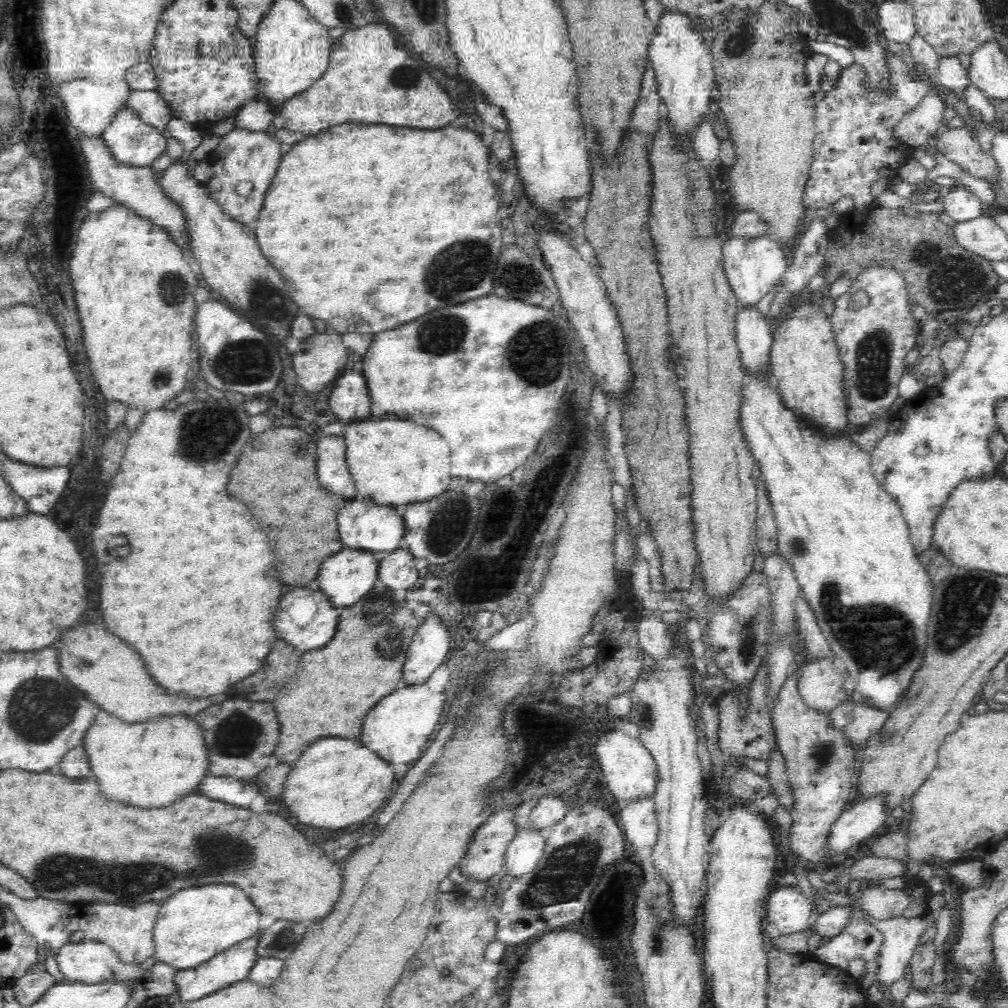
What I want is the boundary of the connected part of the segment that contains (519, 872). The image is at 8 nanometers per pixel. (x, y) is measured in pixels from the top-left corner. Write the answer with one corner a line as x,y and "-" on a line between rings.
518,830
516,838
507,846
501,874
518,880
534,872
544,847
545,841
540,832

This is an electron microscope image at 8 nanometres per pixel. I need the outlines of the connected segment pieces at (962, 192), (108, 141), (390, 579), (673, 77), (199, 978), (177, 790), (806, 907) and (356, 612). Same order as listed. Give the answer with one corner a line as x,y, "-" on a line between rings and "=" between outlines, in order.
956,184
942,198
944,211
957,223
970,222
983,214
985,207
980,199
966,187
=
126,106
106,129
102,141
114,164
126,168
151,167
166,152
166,136
142,122
=
403,548
379,557
377,579
390,590
410,590
419,575
419,566
414,557
=
664,14
664,18
658,24
657,34
649,46
649,62
656,78
656,94
663,104
665,125
671,139
671,147
678,151
690,152
692,142
696,140
696,132
702,126
704,117
709,113
709,106
712,98
710,93
715,86
715,72
713,69
713,58
710,55
710,46
706,45
702,37
691,32
691,27
682,16
=
254,936
254,938
246,940
246,942
241,942
232,948
228,948
226,952
217,954
208,962
202,963
198,968
176,971
172,982
179,1002
189,1003
200,1000
205,996
210,996
213,992
246,979
250,969
257,960
255,955
256,937
=
99,708
83,734
80,746
102,792
114,802
130,802
140,808
172,804
182,798
184,792
198,786
198,782
208,774
208,755
202,742
201,726
183,712
126,724
116,715
=
785,884
767,899
767,919
774,922
780,934
794,934
809,928
814,915
810,900
796,887
=
360,600
340,612
334,638
322,650
306,652
294,682
274,698
272,705
279,724
279,744
273,755
280,764
290,767
318,738
338,736
358,742
366,712
397,689
405,660
386,660
382,652
378,652
378,658
362,658
364,652
376,652
380,642
380,634
364,622
364,604
366,602

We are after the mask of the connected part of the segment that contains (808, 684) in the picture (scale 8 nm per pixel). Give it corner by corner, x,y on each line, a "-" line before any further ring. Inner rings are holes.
816,660
803,664
797,675
797,693
804,706
819,715
827,715
847,701
842,687
846,671
829,660

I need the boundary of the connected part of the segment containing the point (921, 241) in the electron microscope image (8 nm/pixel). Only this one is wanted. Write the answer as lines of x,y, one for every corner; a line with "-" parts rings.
875,199
870,204
866,204
864,208
854,207
849,212
840,213
837,226
828,229
826,236
828,242
822,257
822,268
820,268
820,278
822,278
824,288
830,291
840,280
848,280
852,288
859,282
863,273
871,269
894,271
904,280
908,311
920,306
926,309
926,313
931,317
949,310
968,311
968,308
972,308
990,288
998,284
999,277
990,268
990,262
962,247
956,237
956,231
953,227
944,224
941,215
920,213
916,220
907,220
908,228
904,222
906,219
898,216
896,210
883,208
882,204
875,202

